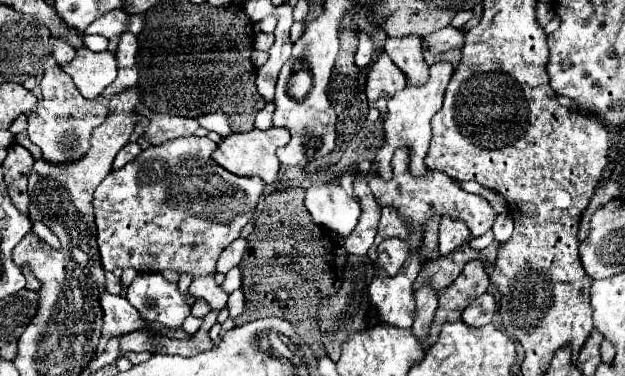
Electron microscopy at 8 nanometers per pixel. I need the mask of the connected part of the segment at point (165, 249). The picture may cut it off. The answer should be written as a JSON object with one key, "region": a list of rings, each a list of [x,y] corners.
{"region":[[[188,136],[188,138],[176,138],[170,140],[166,144],[160,146],[150,146],[146,150],[142,150],[142,154],[138,154],[138,158],[134,162],[128,162],[124,168],[120,170],[112,170],[96,188],[94,192],[94,216],[96,216],[96,226],[98,226],[98,248],[100,248],[100,262],[104,270],[114,270],[114,268],[134,268],[136,272],[160,272],[160,270],[178,270],[188,272],[192,278],[198,278],[198,274],[214,274],[214,266],[218,260],[218,254],[240,236],[240,230],[252,220],[254,208],[258,204],[258,198],[262,196],[264,190],[264,182],[258,176],[236,176],[228,170],[224,170],[222,166],[218,166],[212,160],[212,152],[216,150],[216,144],[208,138],[198,138],[198,136]]]}

